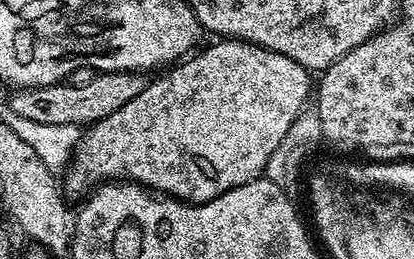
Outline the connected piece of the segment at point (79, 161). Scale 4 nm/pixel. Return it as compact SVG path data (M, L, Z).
M221 38L213 43L217 44L211 45L210 48L203 49L204 47L202 47L196 54L174 63L168 70L160 73L162 76L158 80L153 80L150 84L148 81L142 87L141 92L135 94L135 98L131 98L131 102L127 102L127 106L119 106L119 110L115 110L115 114L107 114L107 118L88 125L84 129L81 141L73 149L73 158L63 172L63 177L65 176L63 188L66 193L81 192L80 194L85 194L96 188L97 185L106 182L132 182L142 184L143 187L162 196L171 196L174 200L184 200L186 204L202 204L211 198L219 198L223 194L227 194L227 190L235 190L235 186L243 186L252 180L262 179L271 154L275 154L275 146L279 146L279 142L283 142L287 130L291 130L291 122L295 122L295 118L301 113L302 108L310 103L310 69L299 66L299 62L291 62L291 58L287 58L287 54L275 54L271 50L259 47L258 44L248 44L245 40Z

